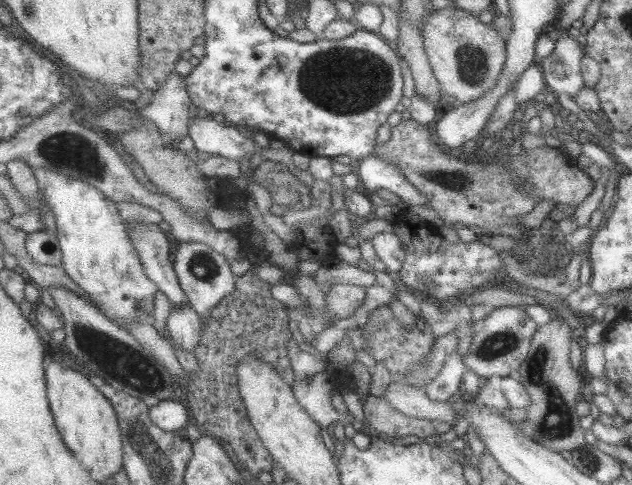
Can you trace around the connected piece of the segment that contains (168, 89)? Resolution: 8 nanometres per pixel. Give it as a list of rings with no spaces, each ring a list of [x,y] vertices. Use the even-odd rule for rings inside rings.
[[[175,71],[146,109],[141,110],[143,116],[161,127],[167,146],[176,147],[178,142],[191,134],[193,100],[187,86],[186,77]]]

